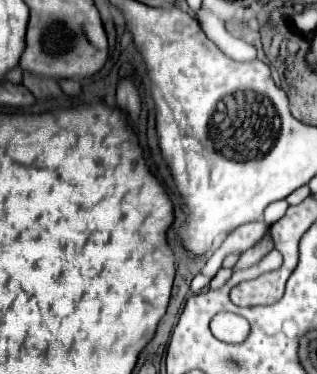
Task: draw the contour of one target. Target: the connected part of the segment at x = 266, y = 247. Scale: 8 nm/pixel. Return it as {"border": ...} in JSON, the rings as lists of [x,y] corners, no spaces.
{"border":[[[267,231],[267,235],[265,235],[253,249],[247,249],[247,251],[241,255],[241,259],[237,261],[237,265],[233,267],[233,271],[243,271],[243,269],[253,267],[253,265],[259,263],[271,249],[273,249],[273,243],[271,243],[271,235],[269,235],[269,231]]]}

